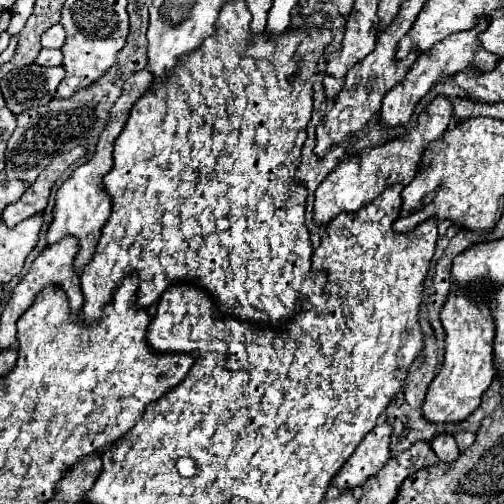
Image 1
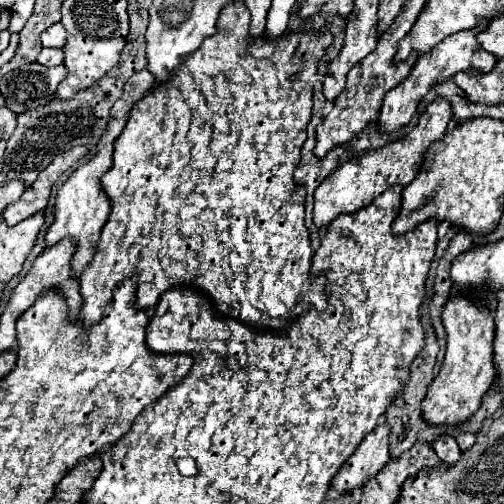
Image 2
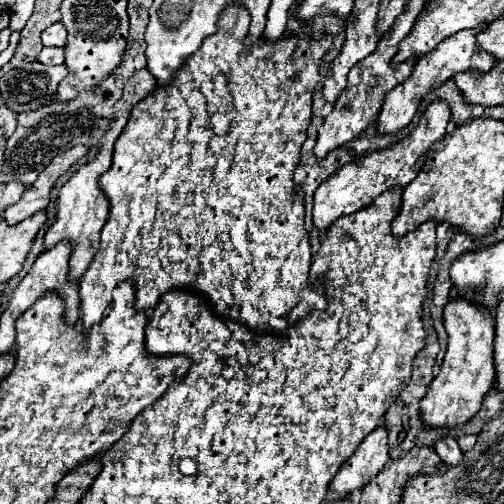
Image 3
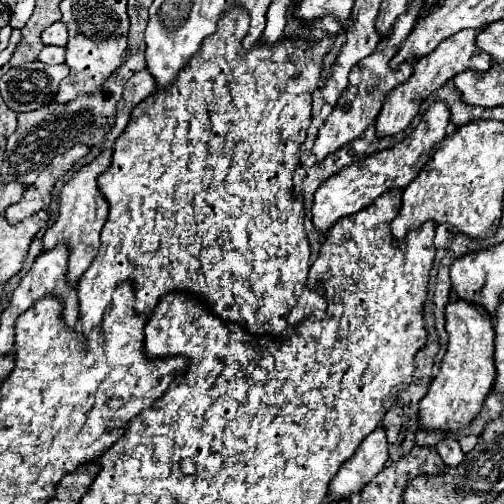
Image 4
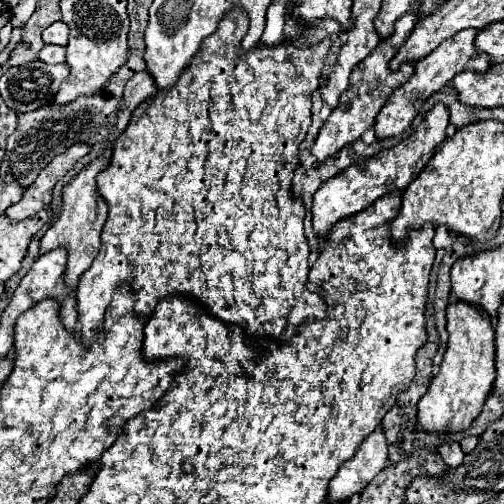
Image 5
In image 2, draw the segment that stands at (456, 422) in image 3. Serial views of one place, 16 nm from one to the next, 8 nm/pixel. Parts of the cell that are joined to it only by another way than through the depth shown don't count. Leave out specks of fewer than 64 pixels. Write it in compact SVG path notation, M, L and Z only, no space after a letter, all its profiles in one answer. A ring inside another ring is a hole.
M460 294L450 296L442 312L442 322L448 334L446 356L438 376L428 386L428 394L422 400L422 418L430 426L462 426L476 414L482 404L482 396L496 380L494 368L494 318L490 310L474 300Z

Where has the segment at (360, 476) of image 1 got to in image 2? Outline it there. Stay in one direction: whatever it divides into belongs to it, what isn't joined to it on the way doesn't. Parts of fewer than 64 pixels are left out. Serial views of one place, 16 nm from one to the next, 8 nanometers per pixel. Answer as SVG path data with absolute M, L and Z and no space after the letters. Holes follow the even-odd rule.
M376 426L356 448L356 452L346 460L332 480L332 488L338 494L348 494L350 490L364 486L376 472L388 464L388 426Z

